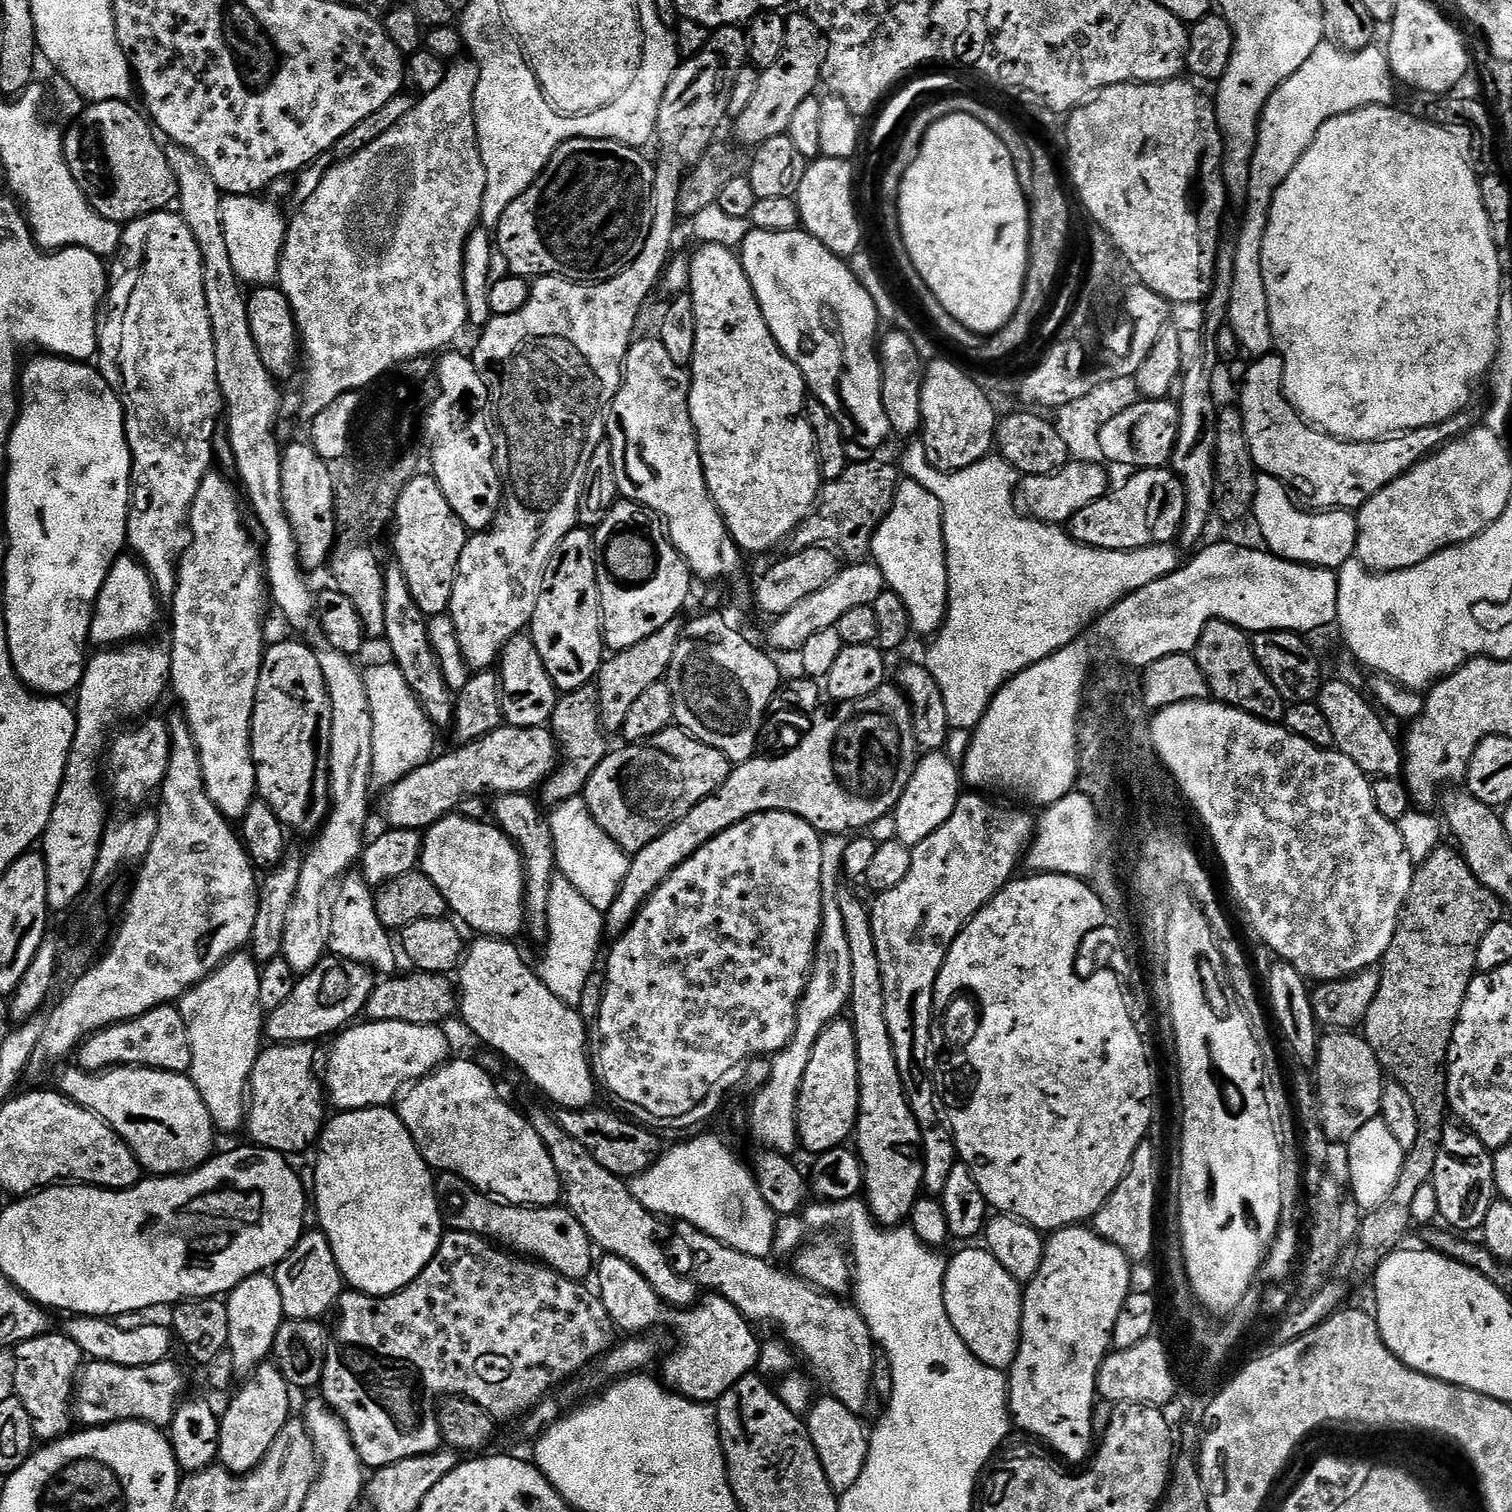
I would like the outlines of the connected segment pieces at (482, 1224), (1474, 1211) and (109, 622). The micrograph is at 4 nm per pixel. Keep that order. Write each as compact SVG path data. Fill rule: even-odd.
M479 1191L471 1193L472 1200L452 1200L446 1204L446 1224L453 1232L469 1232L495 1242L524 1258L531 1258L553 1268L558 1274L577 1282L593 1275L592 1250L594 1243L581 1222L567 1206L521 1206L494 1202L493 1197Z
M1463 1126L1445 1127L1444 1137L1440 1140L1440 1153L1434 1162L1431 1185L1438 1198L1438 1216L1445 1220L1449 1229L1460 1234L1472 1234L1472 1231L1483 1229L1486 1214L1490 1214L1490 1206L1494 1206L1498 1199L1496 1187L1496 1157L1486 1147L1484 1141L1475 1132Z
M121 556L107 576L96 601L89 639L100 648L113 648L138 639L153 630L160 620L160 602L155 580L135 557ZM158 593L158 594L157 594Z

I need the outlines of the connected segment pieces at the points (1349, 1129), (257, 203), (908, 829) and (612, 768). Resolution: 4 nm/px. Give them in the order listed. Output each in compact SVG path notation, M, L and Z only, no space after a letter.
M1336 1030L1333 1036L1325 1040L1323 1037L1314 1060L1314 1084L1318 1089L1320 1114L1325 1134L1332 1142L1351 1140L1358 1130L1362 1130L1362 1126L1366 1126L1366 1122L1381 1115L1380 1107L1386 1087L1384 1072L1380 1069L1381 1057L1363 1035L1352 1035L1356 1034L1348 1030Z
M225 195L220 202L226 246L230 250L230 262L234 262L236 277L245 285L272 286L280 275L284 258L284 242L288 238L289 221L284 220L276 204L267 204L259 195Z
M938 751L925 753L916 766L907 793L903 795L894 815L896 817L896 834L908 847L916 847L930 837L949 820L957 811L964 790L962 772L959 763Z
M668 727L647 742L609 751L582 793L592 816L619 848L629 854L642 851L654 838L672 828L698 802L724 785L730 762L716 748L691 736L683 727Z

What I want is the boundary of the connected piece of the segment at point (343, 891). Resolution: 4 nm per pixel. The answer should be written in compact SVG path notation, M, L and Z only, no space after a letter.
M345 875L338 886L338 891L332 901L330 952L333 957L352 960L356 964L366 964L376 974L392 974L397 971L398 948L394 943L393 933L382 926L376 909L373 885L369 884L363 875Z

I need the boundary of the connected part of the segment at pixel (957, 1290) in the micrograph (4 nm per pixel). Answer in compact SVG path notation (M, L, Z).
M968 1246L965 1252L960 1253L955 1259L952 1258L947 1278L945 1280L944 1297L946 1298L946 1308L950 1314L950 1318L954 1322L954 1326L958 1330L958 1334L966 1342L966 1346L981 1360L986 1366L991 1368L999 1368L1001 1370L1011 1369L1016 1362L1016 1356L1020 1353L1020 1342L1024 1331L1024 1292L1022 1291L1021 1281L1014 1279L1007 1270L1002 1266L1002 1262L998 1262L998 1258L994 1258L994 1254L989 1252L987 1247L972 1248L976 1246Z

